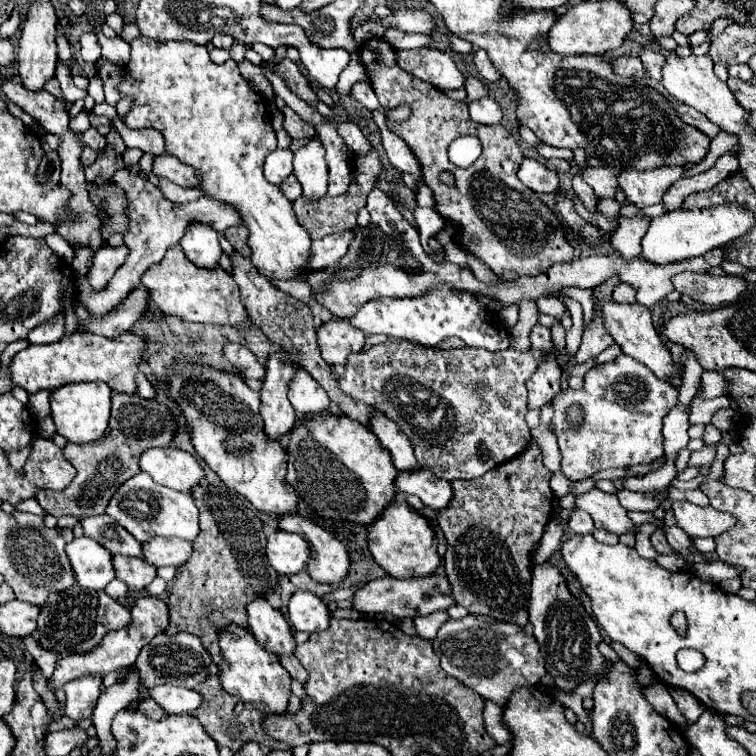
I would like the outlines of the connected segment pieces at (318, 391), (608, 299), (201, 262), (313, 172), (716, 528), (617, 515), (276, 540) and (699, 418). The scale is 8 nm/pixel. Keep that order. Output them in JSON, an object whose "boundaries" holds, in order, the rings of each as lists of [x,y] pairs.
{"boundaries":[[[[296,368],[292,376],[288,400],[294,406],[298,418],[310,418],[314,412],[322,412],[330,404],[324,388],[320,388],[320,384],[316,384],[316,380],[312,380],[312,376],[304,372],[304,368]]],[[[610,280],[608,284],[602,284],[594,290],[594,300],[602,300],[602,318],[604,318],[604,326],[610,332],[610,336],[622,346],[622,352],[632,356],[634,360],[646,364],[660,380],[670,382],[674,376],[682,376],[678,364],[674,362],[668,344],[658,336],[658,332],[654,330],[652,324],[652,316],[650,310],[640,306],[640,304],[616,304],[612,300],[612,290],[616,286],[616,280]]],[[[190,224],[190,228],[184,234],[184,240],[180,240],[180,246],[188,260],[192,260],[192,264],[206,270],[220,266],[222,248],[216,230],[204,224]]],[[[314,136],[304,148],[294,152],[294,176],[304,188],[304,196],[318,200],[328,190],[328,168],[324,160],[324,146]]],[[[672,502],[672,510],[676,516],[676,526],[680,526],[690,538],[718,536],[736,522],[732,514],[712,510],[710,506],[702,508],[690,502]]],[[[598,488],[576,496],[576,508],[588,512],[594,520],[596,528],[604,528],[618,536],[626,532],[636,532],[636,526],[628,520],[626,510],[618,502],[616,494],[606,494]]],[[[276,530],[268,536],[266,558],[278,574],[296,574],[306,568],[310,548],[302,536]]],[[[720,396],[720,398],[714,398],[714,400],[700,400],[700,398],[694,398],[692,400],[692,412],[688,416],[690,424],[708,424],[714,416],[714,412],[718,408],[726,408],[730,406],[730,400],[728,396]]]]}

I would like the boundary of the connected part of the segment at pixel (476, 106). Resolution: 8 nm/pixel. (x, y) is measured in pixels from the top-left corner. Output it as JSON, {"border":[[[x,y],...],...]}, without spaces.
{"border":[[[488,96],[468,104],[468,110],[470,110],[470,118],[478,124],[500,124],[500,120],[502,120],[500,106]]]}

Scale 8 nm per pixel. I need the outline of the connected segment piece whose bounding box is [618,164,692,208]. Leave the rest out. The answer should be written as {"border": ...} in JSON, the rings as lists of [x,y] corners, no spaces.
{"border":[[[692,164],[688,166],[666,166],[666,168],[656,168],[656,170],[638,170],[638,168],[624,168],[618,172],[618,184],[620,188],[624,190],[626,198],[638,206],[638,208],[644,208],[644,206],[652,206],[656,202],[662,202],[662,194],[676,182],[684,176],[684,172],[690,168]]]}

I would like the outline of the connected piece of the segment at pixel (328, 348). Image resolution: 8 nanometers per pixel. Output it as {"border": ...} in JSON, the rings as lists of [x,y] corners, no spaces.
{"border":[[[344,318],[324,322],[316,334],[320,354],[330,366],[344,366],[350,352],[360,352],[364,348],[364,332],[354,328]]]}

